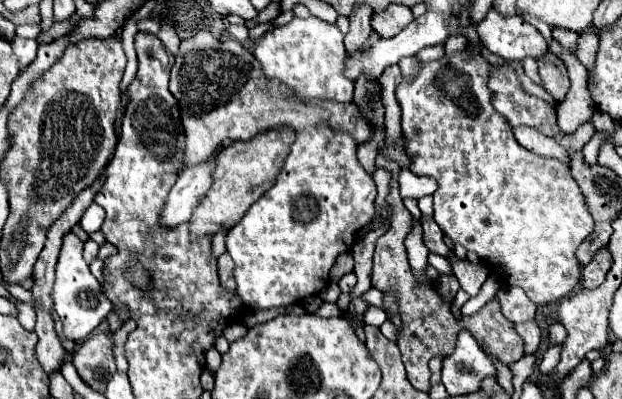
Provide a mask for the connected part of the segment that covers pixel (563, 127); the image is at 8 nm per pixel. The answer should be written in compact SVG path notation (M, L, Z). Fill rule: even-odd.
M555 39L548 44L548 50L558 56L568 69L570 77L570 91L566 93L564 101L558 103L556 113L558 113L558 125L560 131L574 133L582 123L586 123L592 113L594 113L594 103L590 99L588 87L586 87L586 67L578 61L576 56L565 50Z

